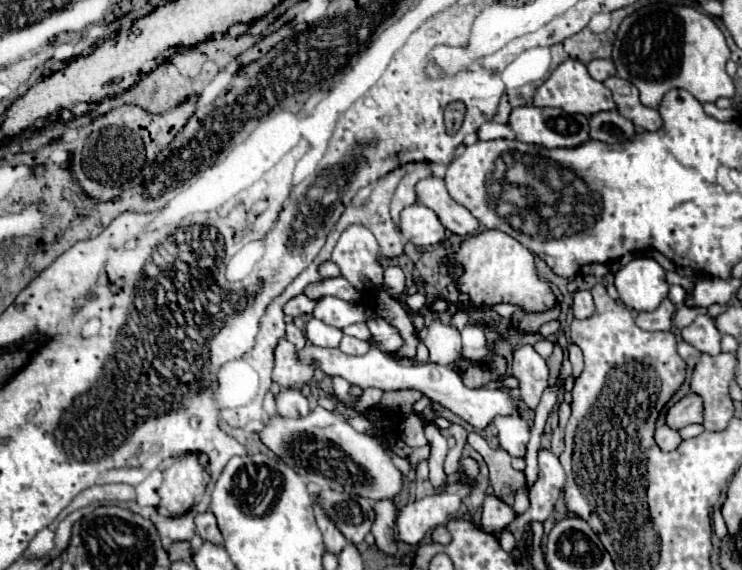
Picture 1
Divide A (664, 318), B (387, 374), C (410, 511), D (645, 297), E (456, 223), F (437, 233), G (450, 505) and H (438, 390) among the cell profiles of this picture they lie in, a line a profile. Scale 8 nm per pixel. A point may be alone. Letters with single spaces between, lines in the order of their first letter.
A
B H
C G
D
E
F

